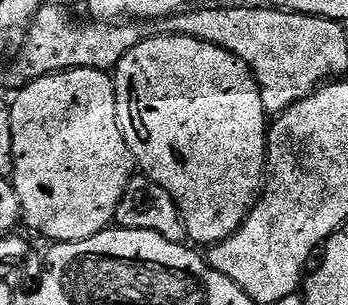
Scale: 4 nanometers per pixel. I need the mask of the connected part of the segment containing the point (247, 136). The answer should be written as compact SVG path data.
M165 34L151 35L142 40L118 63L113 69L112 79L114 82L114 93L116 94L116 110L118 111L118 125L124 134L124 142L128 150L134 156L134 163L150 179L156 182L176 202L176 206L182 212L186 223L186 235L195 245L203 244L209 246L219 244L221 240L227 240L236 230L242 227L243 222L250 217L250 211L260 199L260 193L264 188L264 177L268 172L266 162L266 134L268 131L268 113L264 110L264 102L258 93L258 84L250 72L249 66L242 60L238 60L231 52L218 48L208 42L200 42L196 38L187 36L168 36Z

